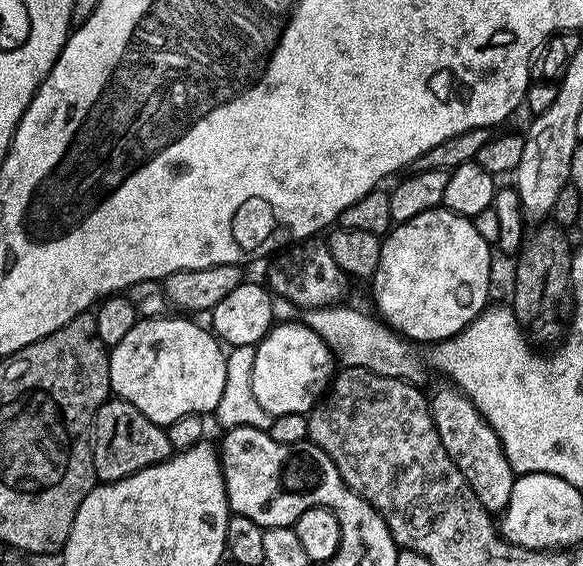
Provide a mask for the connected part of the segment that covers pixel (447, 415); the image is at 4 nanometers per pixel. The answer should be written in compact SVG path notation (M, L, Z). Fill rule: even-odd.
M451 385L446 386L435 396L432 394L429 399L431 416L441 437L441 445L445 445L445 453L449 453L453 465L461 469L473 493L477 493L477 501L481 501L487 511L502 513L513 494L513 485L517 478L515 470L509 465L501 441L485 421L485 417L481 417L481 413L467 400L462 391Z

